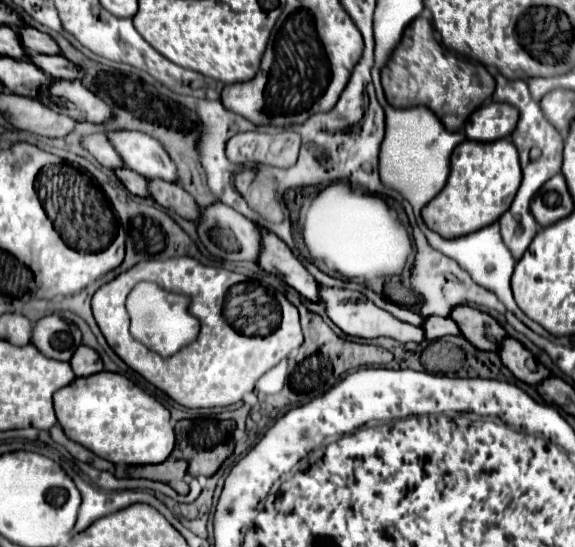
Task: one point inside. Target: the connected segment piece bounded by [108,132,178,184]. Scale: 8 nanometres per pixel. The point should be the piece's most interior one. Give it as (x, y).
(140, 152)

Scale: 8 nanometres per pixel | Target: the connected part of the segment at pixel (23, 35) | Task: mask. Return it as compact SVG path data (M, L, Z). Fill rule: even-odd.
M20 28L20 40L28 48L28 54L60 54L56 40L50 34L44 34L36 28Z

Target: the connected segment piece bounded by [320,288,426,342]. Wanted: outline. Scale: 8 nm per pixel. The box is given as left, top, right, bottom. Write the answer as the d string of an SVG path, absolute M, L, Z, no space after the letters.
M324 288L320 292L320 296L324 296L324 306L326 306L326 314L330 316L330 320L348 336L358 336L358 338L386 336L386 338L394 338L398 342L422 342L426 338L422 328L396 320L392 314L384 312L382 308L376 308L360 292L352 292L352 290L344 290L344 288Z

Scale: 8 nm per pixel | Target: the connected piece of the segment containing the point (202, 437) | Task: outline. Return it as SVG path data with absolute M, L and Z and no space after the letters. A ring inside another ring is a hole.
M196 418L196 420L180 420L176 424L176 448L174 448L174 456L186 460L188 466L188 474L190 476L212 476L220 464L232 456L234 452L234 440L232 440L232 432L234 432L236 424L234 420L214 420L214 418Z

